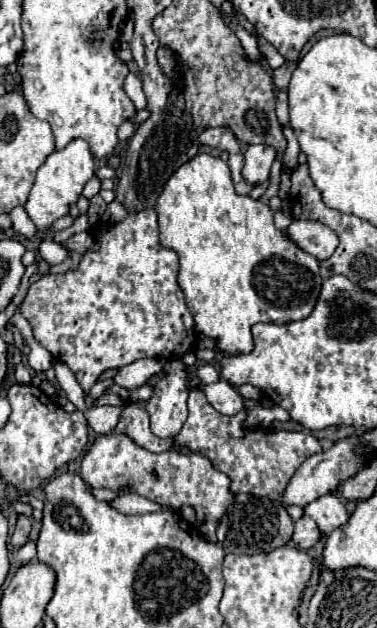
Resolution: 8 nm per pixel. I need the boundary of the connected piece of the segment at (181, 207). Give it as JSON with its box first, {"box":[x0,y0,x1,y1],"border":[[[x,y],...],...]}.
{"box":[155,155,321,355],"border":[[[197,155],[181,165],[165,183],[155,207],[161,225],[161,245],[179,255],[179,287],[185,293],[187,309],[191,309],[195,331],[213,339],[225,355],[251,353],[251,325],[259,321],[291,323],[307,319],[321,291],[319,261],[301,251],[289,237],[275,229],[269,205],[249,195],[237,195],[231,181],[229,165],[211,155]]]}

